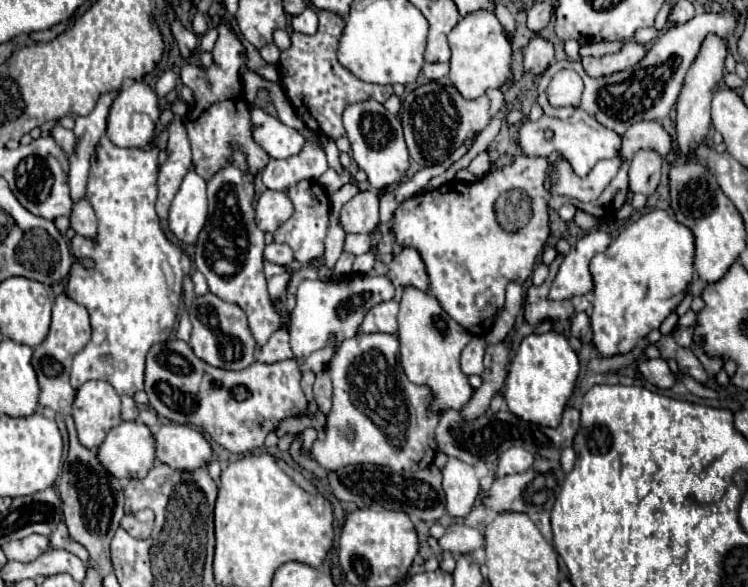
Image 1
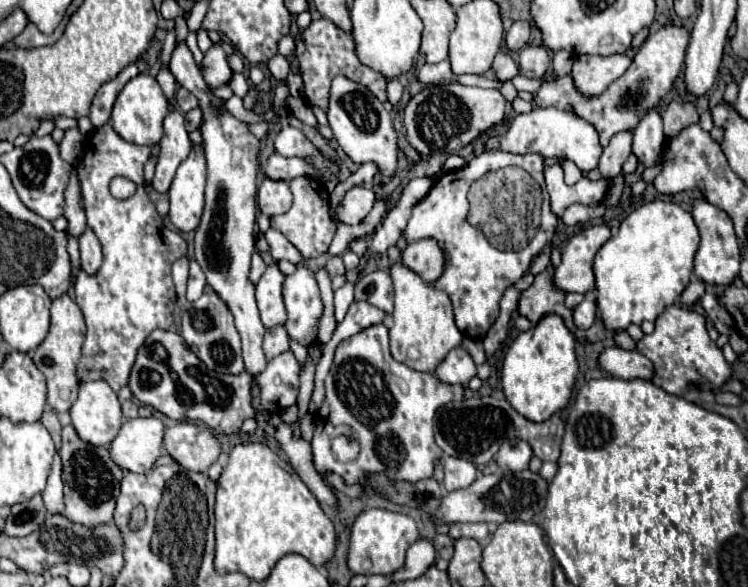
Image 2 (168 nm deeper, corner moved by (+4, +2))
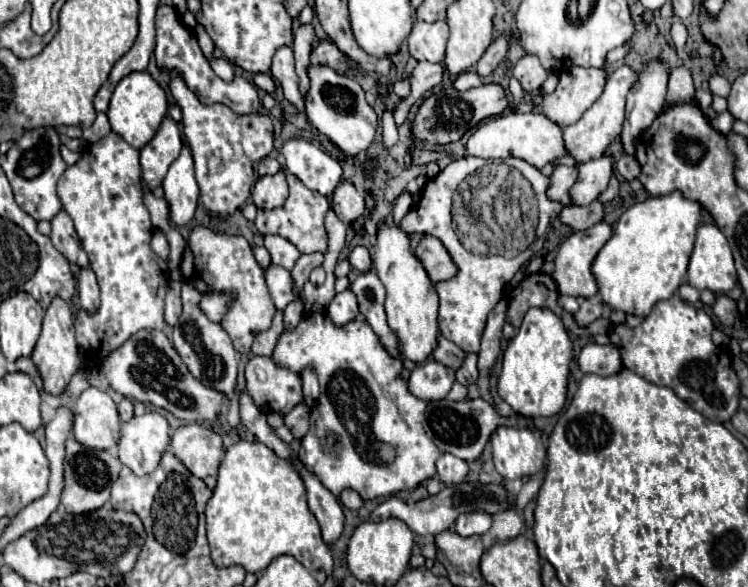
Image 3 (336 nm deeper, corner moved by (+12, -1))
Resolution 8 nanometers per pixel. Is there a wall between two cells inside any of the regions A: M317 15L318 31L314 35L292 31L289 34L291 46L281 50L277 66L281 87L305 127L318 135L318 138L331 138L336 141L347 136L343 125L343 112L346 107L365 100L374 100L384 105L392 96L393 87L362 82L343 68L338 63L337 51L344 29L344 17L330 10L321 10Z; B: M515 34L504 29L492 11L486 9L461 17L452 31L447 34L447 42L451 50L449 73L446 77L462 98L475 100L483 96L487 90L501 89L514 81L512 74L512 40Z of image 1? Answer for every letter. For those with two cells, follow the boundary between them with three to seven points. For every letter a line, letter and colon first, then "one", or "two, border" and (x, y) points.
A: one
B: one

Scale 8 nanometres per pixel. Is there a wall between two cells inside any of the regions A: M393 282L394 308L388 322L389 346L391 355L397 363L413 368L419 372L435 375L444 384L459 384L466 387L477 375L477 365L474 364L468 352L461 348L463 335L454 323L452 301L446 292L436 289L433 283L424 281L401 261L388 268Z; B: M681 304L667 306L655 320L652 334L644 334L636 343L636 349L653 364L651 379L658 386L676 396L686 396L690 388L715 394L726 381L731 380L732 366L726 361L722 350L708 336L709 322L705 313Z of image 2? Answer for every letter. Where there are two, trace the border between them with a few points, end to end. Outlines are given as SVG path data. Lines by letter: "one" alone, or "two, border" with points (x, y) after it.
A: two, border (460, 346), (457, 345), (435, 367), (434, 374)
B: one

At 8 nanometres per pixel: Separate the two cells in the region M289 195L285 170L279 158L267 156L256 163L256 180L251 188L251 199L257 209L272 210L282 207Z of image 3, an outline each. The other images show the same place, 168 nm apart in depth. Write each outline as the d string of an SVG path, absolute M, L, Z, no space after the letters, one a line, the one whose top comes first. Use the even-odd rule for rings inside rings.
M267 156L256 163L256 177L276 175L283 169L283 164L281 164L279 158Z
M285 170L276 175L256 177L251 188L251 199L257 209L272 210L282 207L289 195L289 188L285 179Z

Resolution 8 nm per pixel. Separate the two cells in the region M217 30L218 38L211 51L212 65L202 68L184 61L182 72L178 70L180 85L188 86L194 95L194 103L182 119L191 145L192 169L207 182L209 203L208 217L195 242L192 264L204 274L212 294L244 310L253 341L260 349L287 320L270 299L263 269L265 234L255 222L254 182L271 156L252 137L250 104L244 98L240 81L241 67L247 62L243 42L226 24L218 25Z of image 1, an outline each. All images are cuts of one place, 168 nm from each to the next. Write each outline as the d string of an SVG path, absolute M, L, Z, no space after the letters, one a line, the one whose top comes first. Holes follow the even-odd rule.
M226 24L218 25L217 30L218 38L211 51L212 65L202 68L184 61L182 72L178 70L180 85L188 86L194 95L194 103L189 105L187 114L182 118L191 145L192 169L208 183L213 174L230 165L233 160L233 145L237 145L246 159L248 172L258 178L264 167L268 165L271 156L268 156L252 137L250 104L244 98L240 81L240 70L247 62L247 52L243 42Z
M233 145L233 160L228 167L213 174L207 183L208 217L195 242L194 269L198 269L207 280L209 291L226 302L240 306L247 314L249 329L257 349L264 346L270 335L283 328L287 316L278 312L270 299L267 279L263 269L265 234L257 228L254 194L257 178L248 172L246 159Z

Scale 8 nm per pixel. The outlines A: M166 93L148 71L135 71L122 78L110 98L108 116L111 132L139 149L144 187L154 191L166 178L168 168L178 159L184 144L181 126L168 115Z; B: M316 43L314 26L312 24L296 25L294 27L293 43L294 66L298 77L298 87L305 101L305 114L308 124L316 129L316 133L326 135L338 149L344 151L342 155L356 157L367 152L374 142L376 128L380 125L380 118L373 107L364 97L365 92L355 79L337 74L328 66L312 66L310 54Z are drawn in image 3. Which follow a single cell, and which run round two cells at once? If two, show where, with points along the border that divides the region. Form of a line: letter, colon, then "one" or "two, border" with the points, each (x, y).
A: two, border (167, 114), (161, 120), (152, 138), (139, 150)
B: two, border (310, 64), (307, 69), (309, 89), (305, 97)

